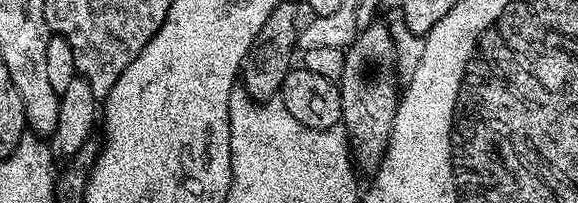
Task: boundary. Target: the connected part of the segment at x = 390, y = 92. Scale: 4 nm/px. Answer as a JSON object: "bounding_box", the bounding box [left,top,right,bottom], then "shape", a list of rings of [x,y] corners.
{"bounding_box":[338,20,401,176],"shape":[[[376,20],[365,27],[345,50],[345,68],[338,80],[341,92],[342,125],[353,151],[353,161],[367,176],[374,175],[387,151],[401,97],[393,36],[386,21]]]}

